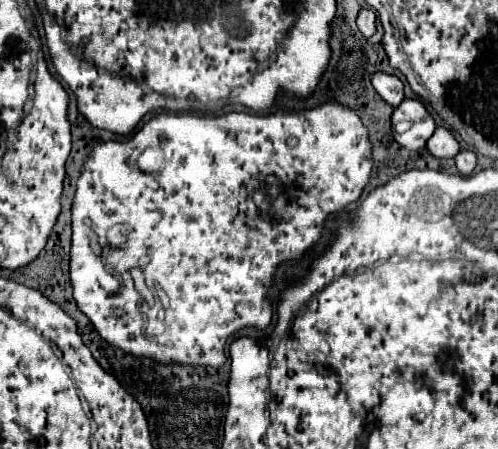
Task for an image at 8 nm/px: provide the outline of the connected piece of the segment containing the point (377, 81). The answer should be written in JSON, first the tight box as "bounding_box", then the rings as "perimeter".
{"bounding_box":[371,73,403,107],"perimeter":[[[375,73],[371,81],[375,91],[381,95],[381,99],[391,107],[397,107],[403,101],[403,83],[399,77],[387,73]]]}

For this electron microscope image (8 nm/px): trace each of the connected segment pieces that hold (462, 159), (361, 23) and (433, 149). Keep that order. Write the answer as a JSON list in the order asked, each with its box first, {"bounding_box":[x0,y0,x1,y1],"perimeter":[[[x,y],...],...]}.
[{"bounding_box":[455,149,477,175],"perimeter":[[[465,149],[465,151],[461,151],[461,153],[455,157],[455,163],[457,163],[457,169],[459,169],[461,175],[471,175],[471,171],[473,171],[475,165],[477,165],[477,155],[475,155],[473,151]]]},{"bounding_box":[357,9,375,39],"perimeter":[[[361,9],[357,17],[357,27],[365,39],[375,35],[375,13],[371,9]]]},{"bounding_box":[427,127,459,159],"perimeter":[[[437,127],[437,131],[427,141],[427,151],[439,159],[453,159],[459,153],[459,143],[445,127]]]}]

